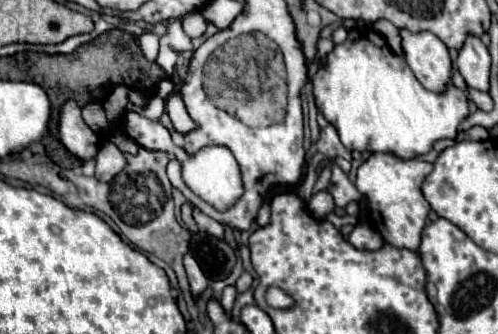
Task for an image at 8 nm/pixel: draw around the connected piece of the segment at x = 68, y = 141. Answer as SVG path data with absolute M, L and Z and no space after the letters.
M71 99L61 109L59 139L75 157L83 161L93 159L101 147L101 139L87 127L87 123L81 117L79 105Z

